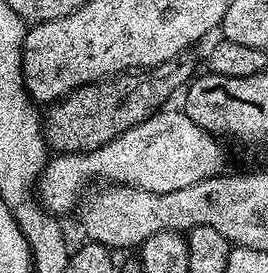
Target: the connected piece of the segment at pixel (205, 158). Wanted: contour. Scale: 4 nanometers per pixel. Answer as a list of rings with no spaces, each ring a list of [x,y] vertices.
[[[164,107],[153,116],[146,117],[141,124],[129,127],[129,131],[117,135],[117,139],[105,143],[100,149],[90,149],[87,153],[60,153],[52,156],[37,182],[37,197],[42,208],[52,215],[69,212],[79,201],[79,185],[87,185],[90,181],[116,181],[119,185],[144,189],[147,193],[158,195],[184,189],[193,183],[204,181],[206,177],[220,176],[224,172],[220,138],[197,127],[197,123],[193,123],[182,108],[171,108]]]

